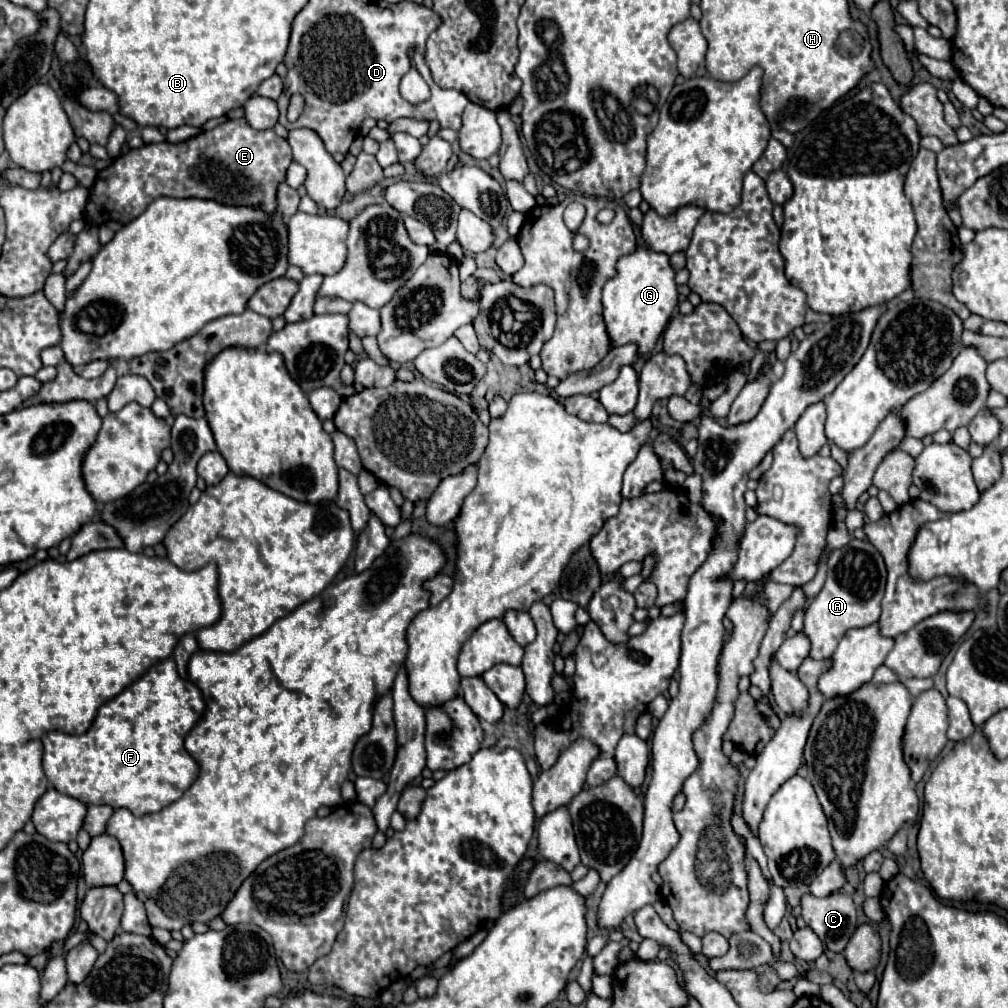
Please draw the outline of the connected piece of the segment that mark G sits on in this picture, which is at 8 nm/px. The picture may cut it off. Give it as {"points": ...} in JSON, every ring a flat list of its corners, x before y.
{"points":[[637,247,633,253,621,257,617,261,617,275,603,287,603,317,613,345,637,343,641,355,651,353,679,303,677,297,675,269,669,263,669,255,649,247]]}

